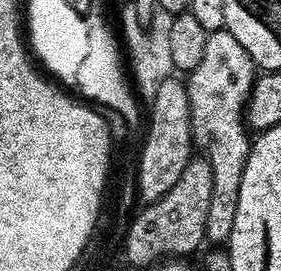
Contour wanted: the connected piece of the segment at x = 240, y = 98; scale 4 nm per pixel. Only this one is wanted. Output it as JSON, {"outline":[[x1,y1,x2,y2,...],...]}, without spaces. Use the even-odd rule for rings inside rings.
{"outline":[[228,28,210,32,203,59,185,80,187,102,191,110,193,147,211,166,211,207,207,210,206,237,217,246,224,245,235,226,235,210,239,210,239,186,249,157,251,132,247,127,247,105,253,84,259,75,251,54,239,46]]}

